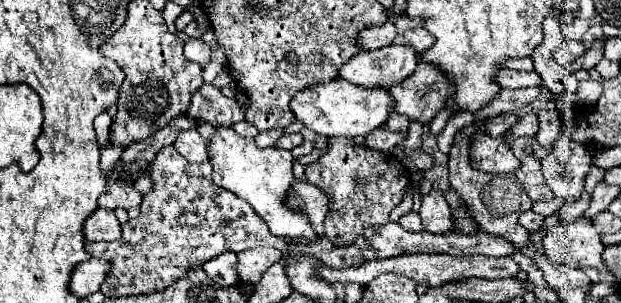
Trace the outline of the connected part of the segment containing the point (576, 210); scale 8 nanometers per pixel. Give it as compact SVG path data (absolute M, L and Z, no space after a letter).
M583 193L583 197L579 199L579 201L575 201L575 203L571 203L571 205L561 205L557 211L555 211L555 215L561 219L561 223L565 223L565 225L571 225L571 223L575 223L581 215L583 215L583 211L589 207L589 195L587 193Z

